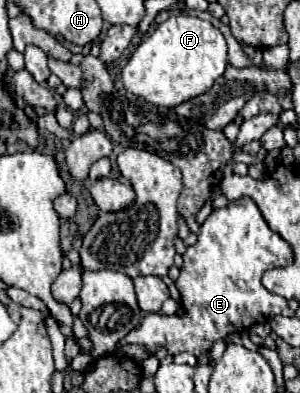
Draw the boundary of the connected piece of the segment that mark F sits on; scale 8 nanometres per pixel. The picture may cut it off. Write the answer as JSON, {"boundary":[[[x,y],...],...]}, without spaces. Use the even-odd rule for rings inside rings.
{"boundary":[[[170,16],[166,22],[142,38],[128,64],[122,68],[124,88],[162,108],[176,108],[212,88],[228,64],[226,40],[210,22],[192,16]]]}

